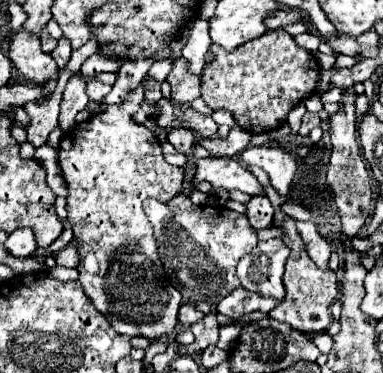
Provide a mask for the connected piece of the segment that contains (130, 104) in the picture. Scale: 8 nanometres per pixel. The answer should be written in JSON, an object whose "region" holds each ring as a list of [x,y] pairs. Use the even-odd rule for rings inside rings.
{"region":[[[182,29],[171,44],[172,58],[156,61],[148,73],[142,78],[140,86],[126,94],[126,100],[114,106],[108,106],[104,112],[88,118],[86,122],[74,126],[64,140],[60,142],[58,150],[58,164],[62,168],[64,180],[68,184],[68,222],[74,230],[74,242],[80,252],[80,284],[84,294],[92,300],[92,304],[108,318],[112,328],[118,334],[126,336],[144,336],[150,340],[162,340],[176,332],[178,326],[178,308],[180,308],[180,292],[166,282],[162,262],[156,250],[156,242],[152,236],[152,224],[142,216],[142,200],[156,198],[156,200],[170,200],[178,192],[182,192],[182,178],[184,168],[170,166],[164,160],[162,148],[158,138],[150,128],[144,124],[134,122],[132,114],[140,110],[144,100],[146,84],[156,80],[164,82],[171,68],[174,58],[181,56],[182,49],[189,38],[189,29]]]}

